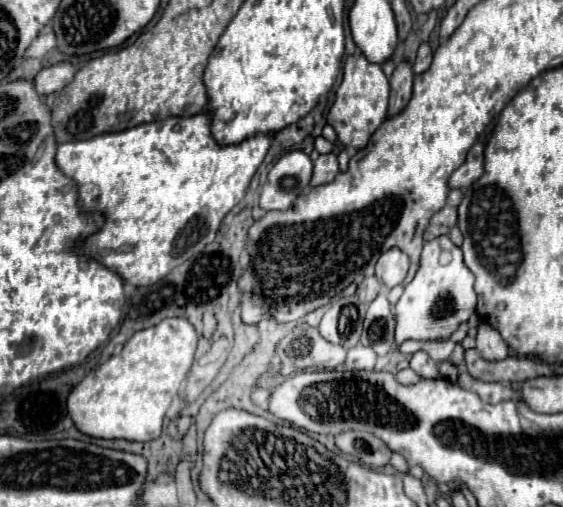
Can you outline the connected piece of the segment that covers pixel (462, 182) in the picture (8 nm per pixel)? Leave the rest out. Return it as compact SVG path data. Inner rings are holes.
M474 144L472 150L466 156L466 162L456 168L448 180L450 188L468 188L474 180L478 180L484 172L484 156L482 156L482 144Z

